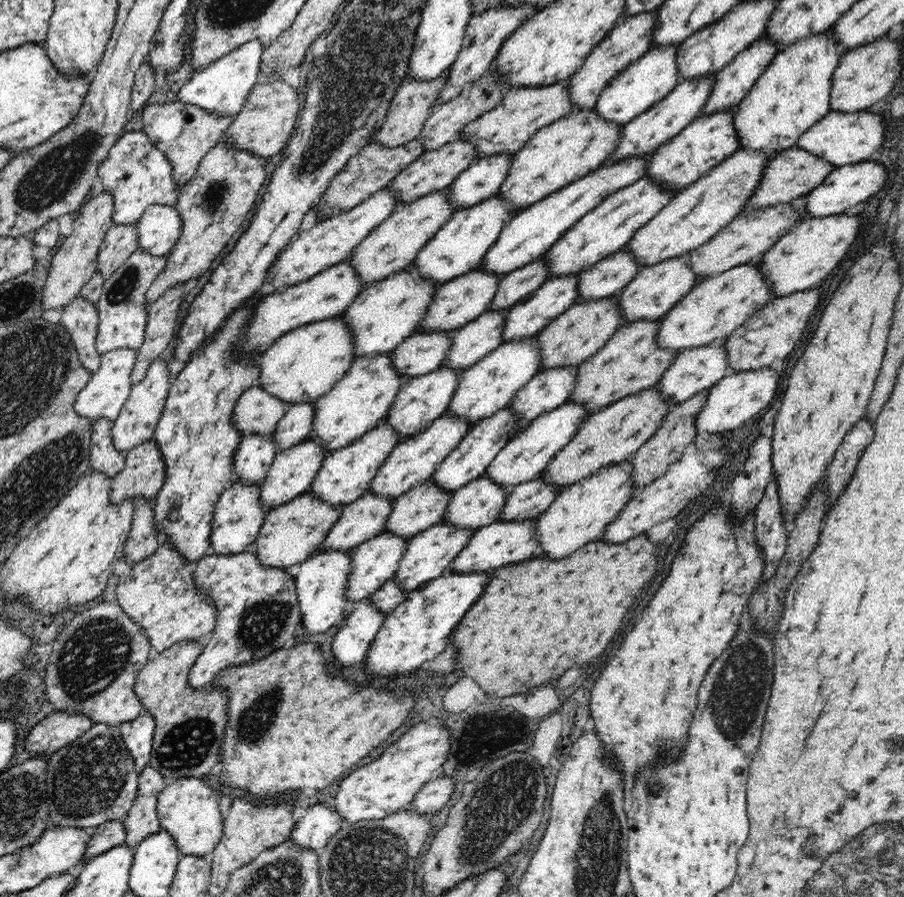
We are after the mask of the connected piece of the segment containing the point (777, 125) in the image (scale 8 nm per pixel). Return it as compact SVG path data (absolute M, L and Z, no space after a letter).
M826 29L824 32L811 34L785 46L777 55L772 64L762 72L752 86L752 90L744 96L736 108L736 131L740 135L742 147L750 149L764 149L766 151L786 150L794 146L801 134L809 127L822 120L830 110L832 100L832 78L836 68L840 66L840 60L846 53L838 45L838 35L834 31Z

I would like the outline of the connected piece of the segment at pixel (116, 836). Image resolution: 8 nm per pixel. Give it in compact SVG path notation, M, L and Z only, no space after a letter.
M123 819L111 820L94 828L85 859L100 856L112 848L121 846L127 840L126 825Z

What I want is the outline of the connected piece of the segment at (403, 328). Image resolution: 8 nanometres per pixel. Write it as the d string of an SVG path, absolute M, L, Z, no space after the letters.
M413 264L392 273L385 279L366 285L360 292L360 296L356 296L356 300L342 313L354 333L357 358L392 352L410 335L418 331L418 326L428 314L439 286L440 284L436 283L432 277L420 275Z

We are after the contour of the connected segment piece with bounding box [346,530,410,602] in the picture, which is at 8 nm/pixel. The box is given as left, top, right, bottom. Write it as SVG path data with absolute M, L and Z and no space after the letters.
M384 530L352 549L352 559L354 559L352 567L354 567L354 570L352 570L348 588L346 588L348 589L348 600L356 602L361 598L370 597L390 577L395 576L398 572L398 566L400 566L400 560L404 558L404 552L406 552L409 540L406 537L396 535L392 531Z

